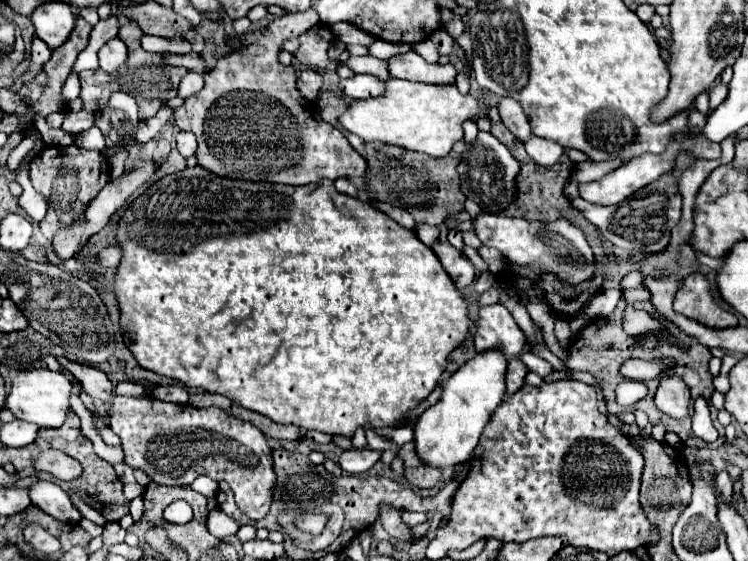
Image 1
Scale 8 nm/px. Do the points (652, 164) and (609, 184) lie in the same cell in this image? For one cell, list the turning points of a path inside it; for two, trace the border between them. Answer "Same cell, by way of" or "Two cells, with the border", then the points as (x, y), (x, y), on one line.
Same cell, by way of (630, 177)

